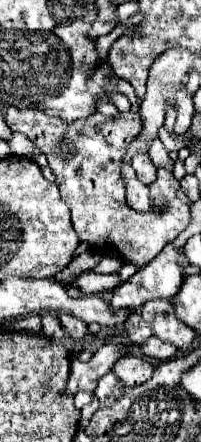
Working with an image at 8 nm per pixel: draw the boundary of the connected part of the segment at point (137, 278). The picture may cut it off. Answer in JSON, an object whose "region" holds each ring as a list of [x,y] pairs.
{"region":[[[171,244],[161,250],[161,254],[147,266],[143,266],[135,276],[123,282],[119,288],[113,290],[111,308],[141,308],[147,300],[153,298],[173,298],[183,282],[183,270],[177,262],[181,250],[173,248]]]}

